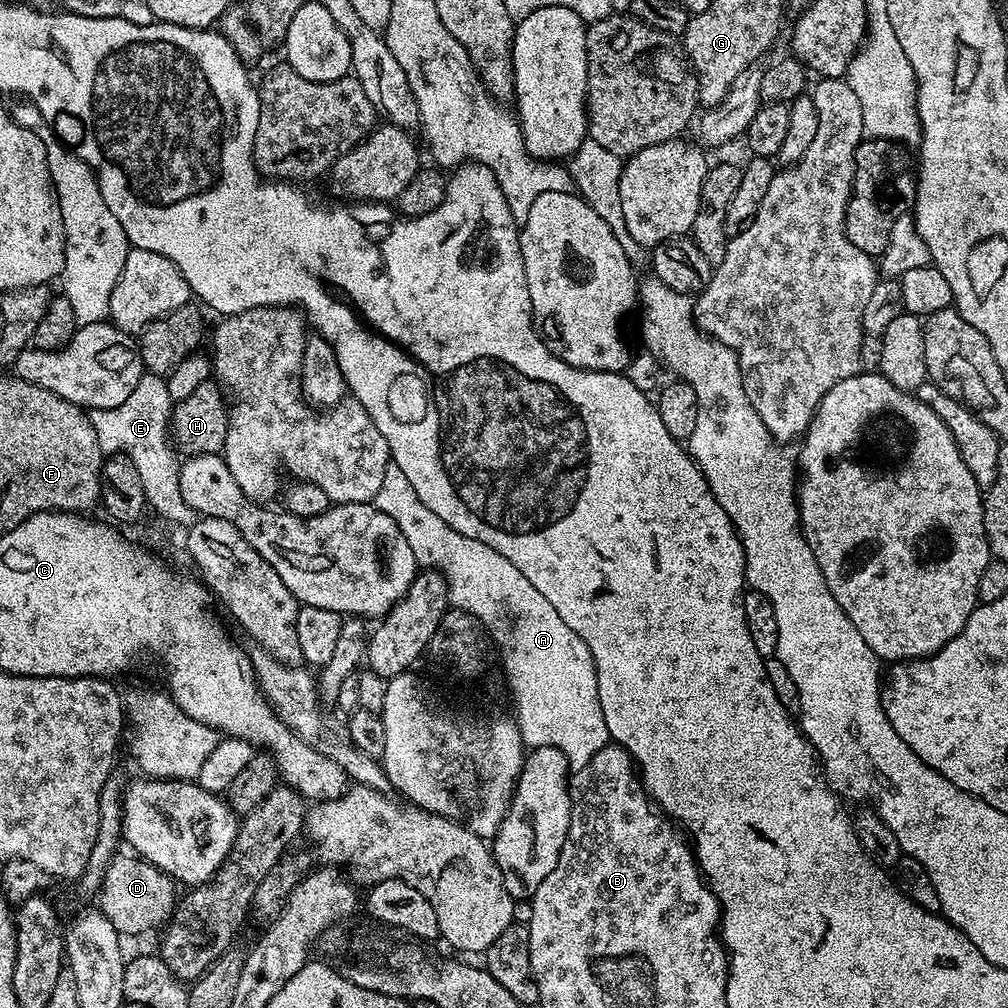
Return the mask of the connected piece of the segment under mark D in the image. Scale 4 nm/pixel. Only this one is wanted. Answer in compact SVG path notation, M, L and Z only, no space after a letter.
M118 854L109 863L101 890L96 897L99 911L112 922L119 935L126 938L148 932L162 922L167 923L176 905L176 886L172 878L148 861L127 855Z

